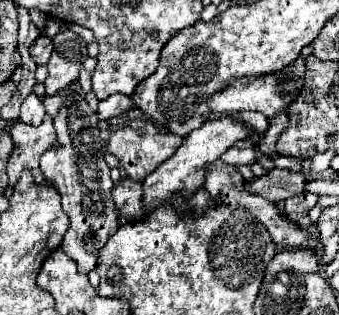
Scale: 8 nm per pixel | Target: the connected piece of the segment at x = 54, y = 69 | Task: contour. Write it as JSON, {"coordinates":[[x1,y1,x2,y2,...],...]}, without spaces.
{"coordinates":[[64,29,54,39,54,51,48,61,48,79,44,81,46,93,56,95,60,89,68,87,72,81,78,79,82,61,88,57,86,43,74,31]]}

